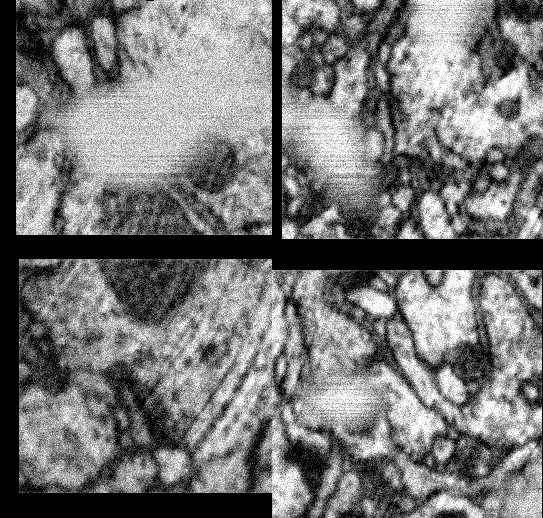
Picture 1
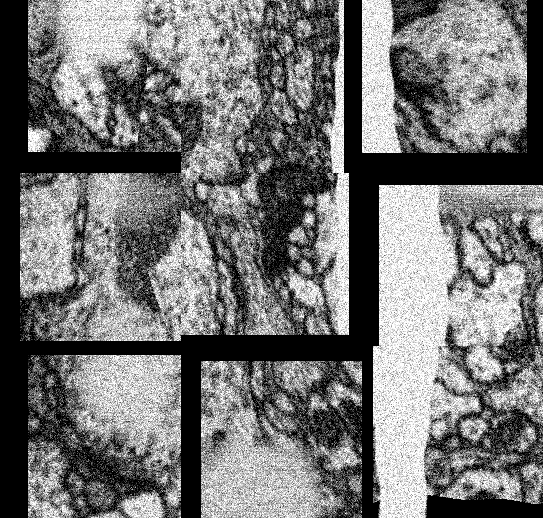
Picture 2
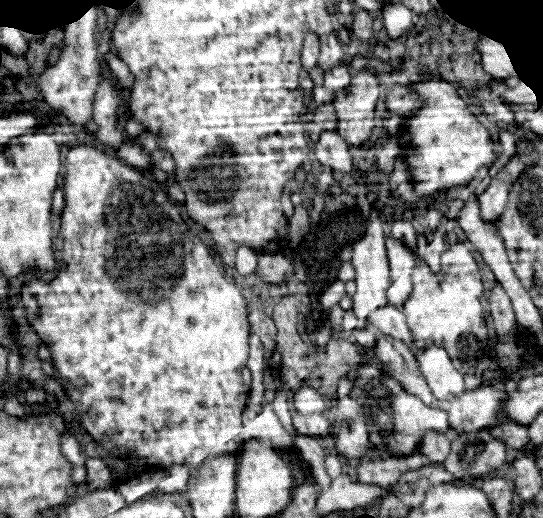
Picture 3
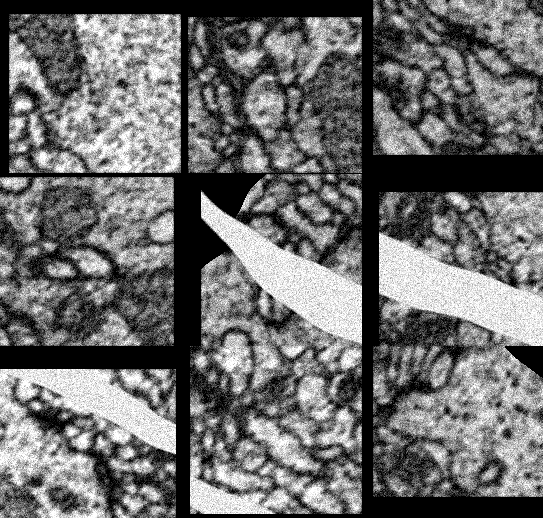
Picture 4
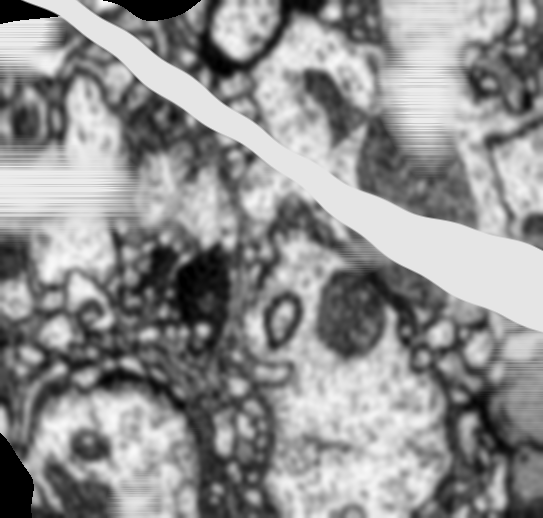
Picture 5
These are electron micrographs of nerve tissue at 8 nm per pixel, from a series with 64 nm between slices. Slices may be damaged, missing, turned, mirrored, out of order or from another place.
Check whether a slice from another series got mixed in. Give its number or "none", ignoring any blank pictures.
4

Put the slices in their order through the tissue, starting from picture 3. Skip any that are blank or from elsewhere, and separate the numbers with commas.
3, 2, 1, 5

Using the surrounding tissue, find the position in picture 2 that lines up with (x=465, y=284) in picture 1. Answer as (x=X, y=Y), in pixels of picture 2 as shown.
(x=512, y=287)

